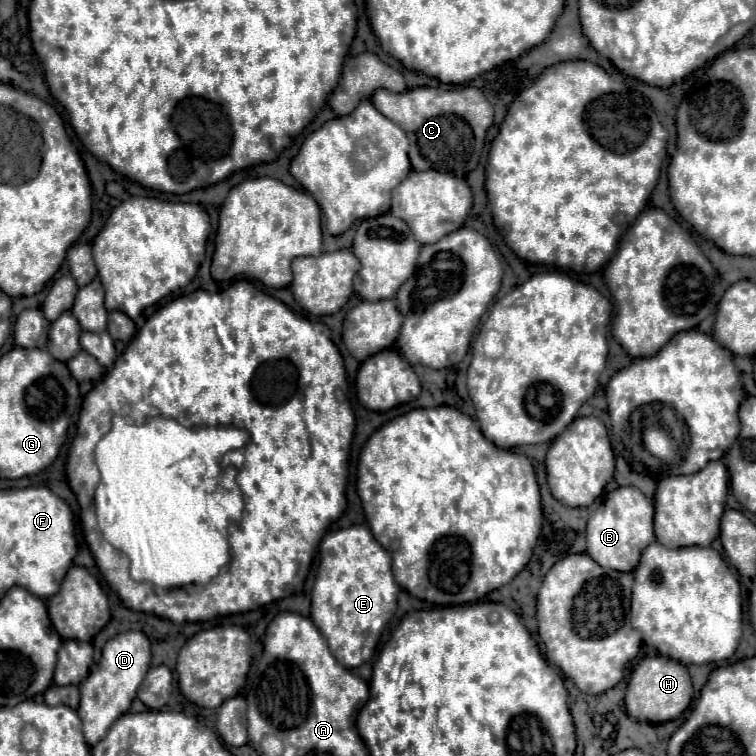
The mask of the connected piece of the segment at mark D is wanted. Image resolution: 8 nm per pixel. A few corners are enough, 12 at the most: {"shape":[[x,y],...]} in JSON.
{"shape":[[145,633],[107,641],[79,685],[85,741],[129,711],[151,663]]}

